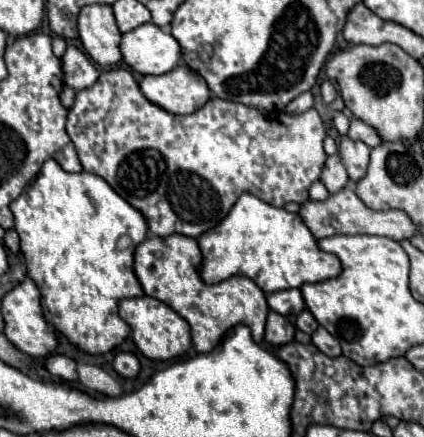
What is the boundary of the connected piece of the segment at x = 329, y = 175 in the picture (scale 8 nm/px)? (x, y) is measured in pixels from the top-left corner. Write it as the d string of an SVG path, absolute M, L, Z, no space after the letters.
M339 155L327 157L325 167L321 171L321 181L323 181L323 185L327 187L329 193L337 193L337 191L341 191L343 187L349 185L349 177L347 177L347 171L345 171Z

